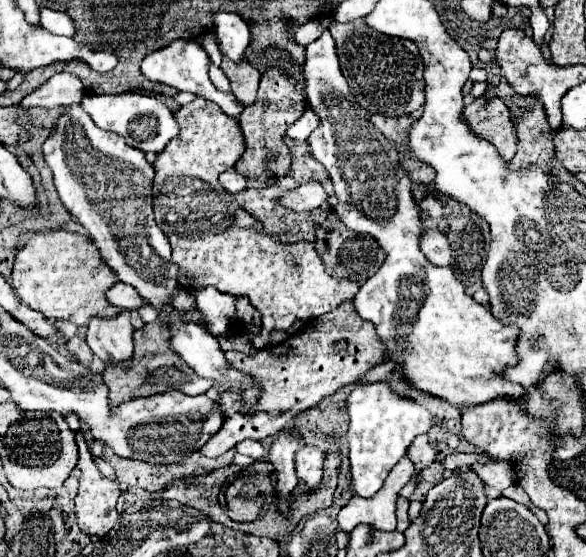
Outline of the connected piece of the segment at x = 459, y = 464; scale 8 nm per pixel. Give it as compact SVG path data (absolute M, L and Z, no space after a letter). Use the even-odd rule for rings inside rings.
M452 453L452 455L446 455L442 459L442 465L446 469L446 473L452 473L452 471L458 471L458 469L464 469L464 467L470 467L474 463L488 463L493 461L485 454L476 453Z

